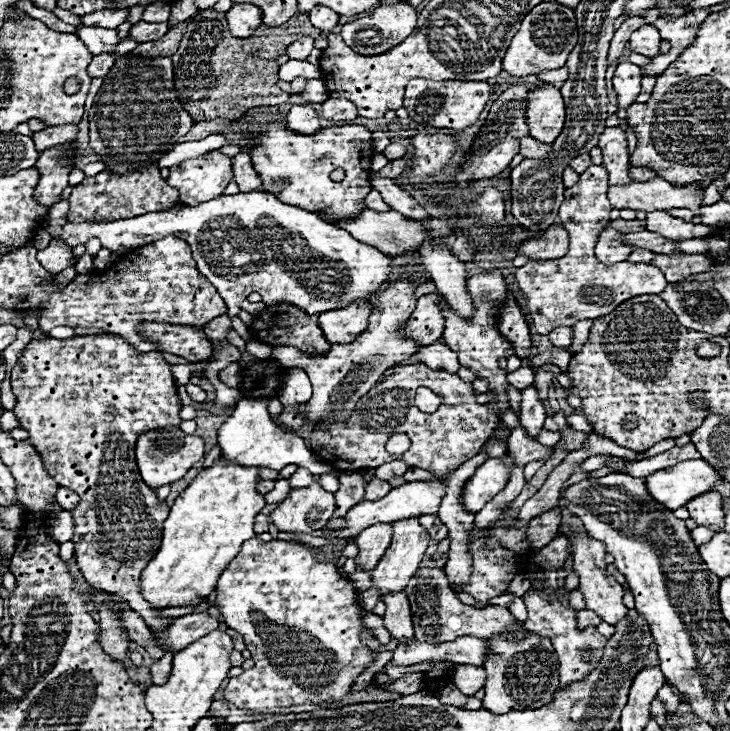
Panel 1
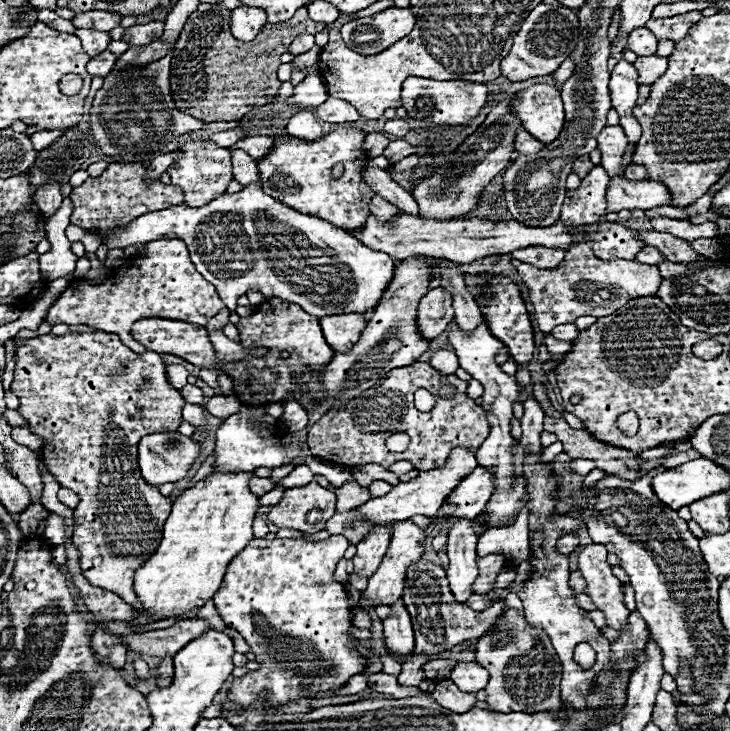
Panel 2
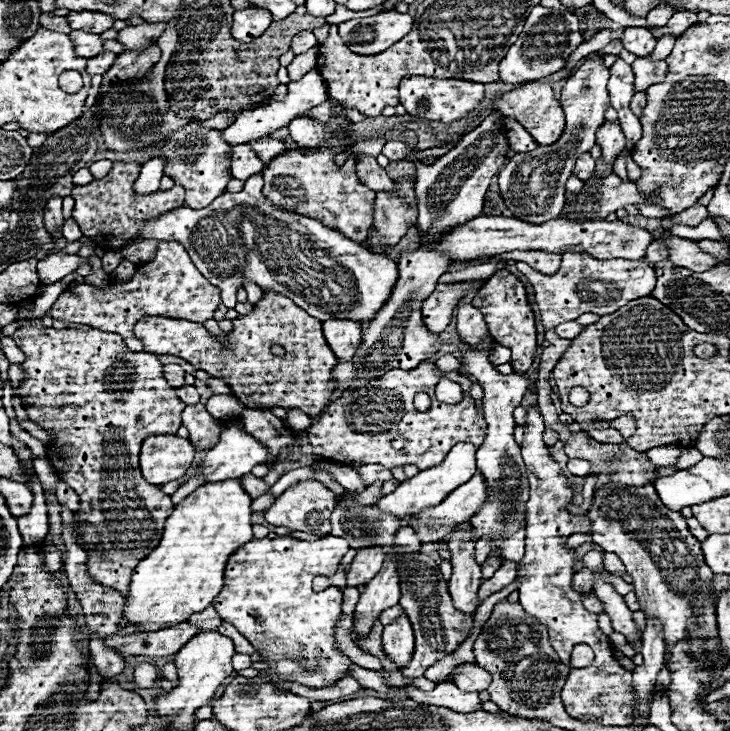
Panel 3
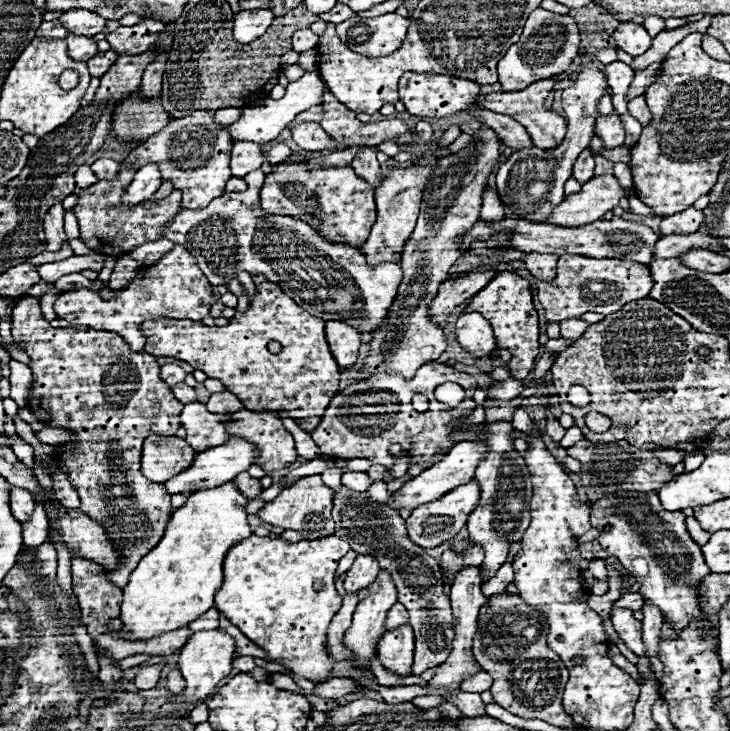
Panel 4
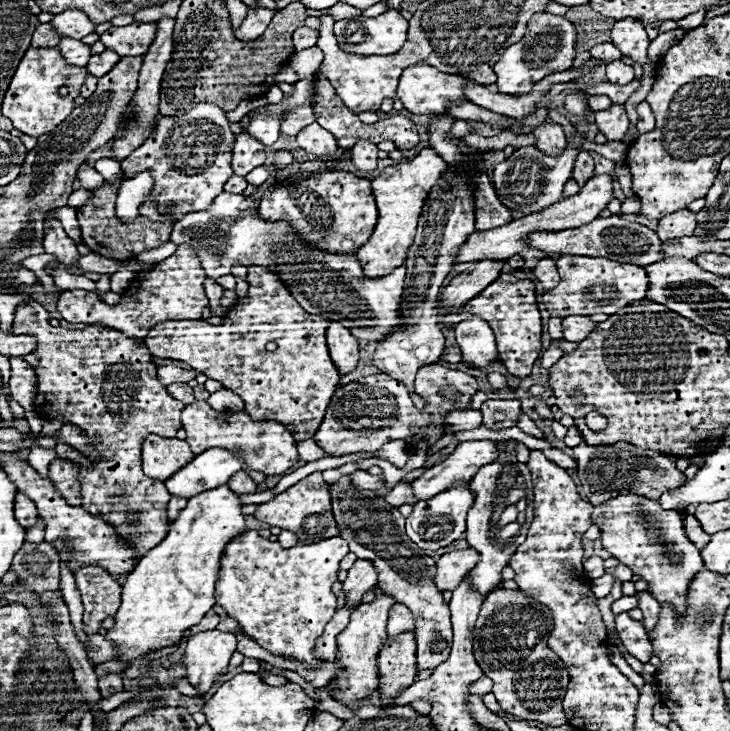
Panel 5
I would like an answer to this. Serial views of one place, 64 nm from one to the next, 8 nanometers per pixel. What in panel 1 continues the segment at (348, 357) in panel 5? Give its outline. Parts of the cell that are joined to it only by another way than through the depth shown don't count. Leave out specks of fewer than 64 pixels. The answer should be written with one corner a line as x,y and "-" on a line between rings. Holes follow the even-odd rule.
354,302
346,308
320,314
318,322
330,344
350,344
368,326
370,312
370,302

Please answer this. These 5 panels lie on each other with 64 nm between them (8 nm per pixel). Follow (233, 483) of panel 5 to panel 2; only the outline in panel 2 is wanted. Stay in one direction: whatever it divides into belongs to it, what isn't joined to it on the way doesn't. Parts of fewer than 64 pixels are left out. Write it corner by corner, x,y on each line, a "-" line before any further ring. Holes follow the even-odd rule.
252,476
248,486
250,486
250,492
256,494
256,496
262,496
262,494
266,494
266,492
270,492
274,488
270,478
258,478
258,476

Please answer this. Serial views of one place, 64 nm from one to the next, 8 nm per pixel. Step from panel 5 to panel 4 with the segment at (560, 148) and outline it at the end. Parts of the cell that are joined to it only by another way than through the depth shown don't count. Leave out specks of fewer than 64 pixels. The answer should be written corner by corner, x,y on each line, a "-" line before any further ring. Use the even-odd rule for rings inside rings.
546,78
546,80
538,80
538,82
530,84
526,90
520,90
520,92
480,94
480,96
478,96
478,104
480,104
482,108
486,108
486,110
512,116
514,120
518,120
520,124
524,124
524,128
530,132
536,148
556,148
556,144
560,144
560,142
564,140
566,120
564,120
562,116
558,116
554,110
544,110
544,100
546,100
548,92
550,92
554,86
556,86
556,80

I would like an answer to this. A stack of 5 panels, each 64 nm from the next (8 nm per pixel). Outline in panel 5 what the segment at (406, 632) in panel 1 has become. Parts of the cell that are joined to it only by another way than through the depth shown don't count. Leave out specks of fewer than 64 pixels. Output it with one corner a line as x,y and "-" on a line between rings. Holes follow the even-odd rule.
412,632
400,634
396,640
388,640
378,656
378,680
380,680
380,704
392,706
402,688
412,686
416,680
416,642

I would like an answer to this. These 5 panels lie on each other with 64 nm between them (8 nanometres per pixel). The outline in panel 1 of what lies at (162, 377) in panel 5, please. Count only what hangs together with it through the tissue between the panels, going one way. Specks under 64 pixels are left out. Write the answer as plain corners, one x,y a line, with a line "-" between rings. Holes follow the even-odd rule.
176,364
176,366
172,366
172,376
174,376
176,386
186,386
192,372
190,372
190,368
186,364

